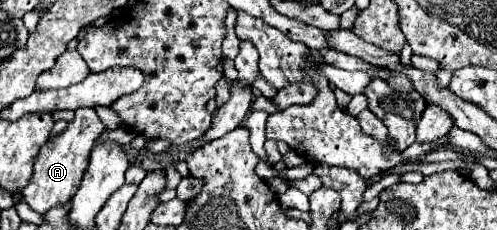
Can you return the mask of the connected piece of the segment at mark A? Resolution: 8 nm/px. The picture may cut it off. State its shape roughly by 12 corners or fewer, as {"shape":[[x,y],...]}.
{"shape":[[93,108],[47,140],[23,190],[39,214],[65,206],[105,130]]}

